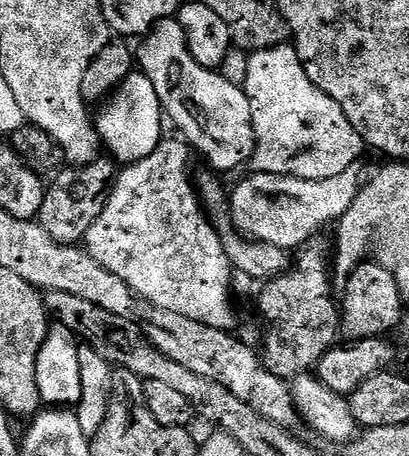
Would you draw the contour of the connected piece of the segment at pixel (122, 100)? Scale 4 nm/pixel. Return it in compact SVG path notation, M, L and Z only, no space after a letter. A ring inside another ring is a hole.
M133 71L120 84L119 89L99 106L99 109L100 114L97 112L94 117L96 133L100 137L101 146L111 160L117 163L141 161L146 159L146 155L150 155L150 151L160 146L165 136L166 121L162 116L160 100L154 89L154 83L147 78L144 72Z

